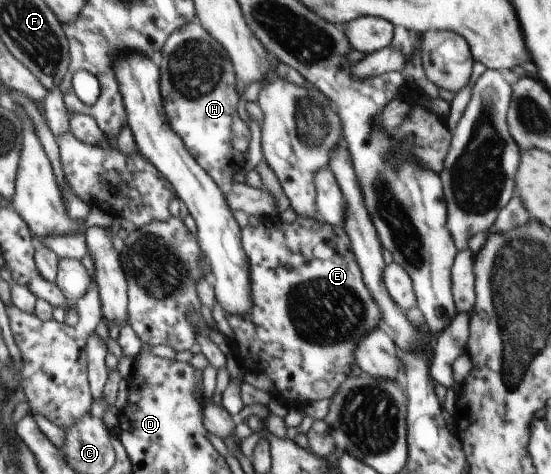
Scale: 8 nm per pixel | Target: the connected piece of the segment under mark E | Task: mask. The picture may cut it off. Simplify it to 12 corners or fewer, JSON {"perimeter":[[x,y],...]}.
{"perimeter":[[341,225],[240,227],[244,372],[333,397],[382,319]]}

